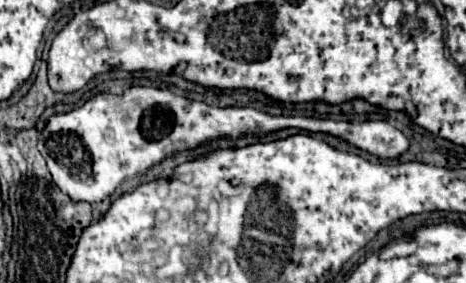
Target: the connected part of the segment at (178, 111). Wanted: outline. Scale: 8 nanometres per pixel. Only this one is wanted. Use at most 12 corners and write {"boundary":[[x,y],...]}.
{"boundary":[[169,88],[101,92],[49,116],[39,152],[75,202],[219,136],[323,130],[379,158],[387,120],[271,116]]}

